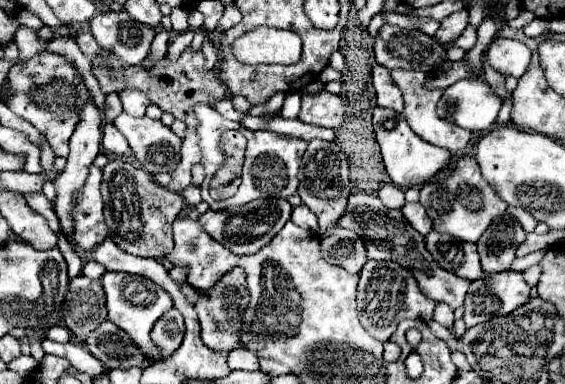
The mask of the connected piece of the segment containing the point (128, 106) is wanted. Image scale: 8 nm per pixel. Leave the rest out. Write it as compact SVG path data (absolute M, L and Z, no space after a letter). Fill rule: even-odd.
M124 89L120 93L120 99L124 105L124 111L128 115L134 115L134 117L142 117L146 113L146 107L150 105L150 99L144 93L132 91L132 89Z

